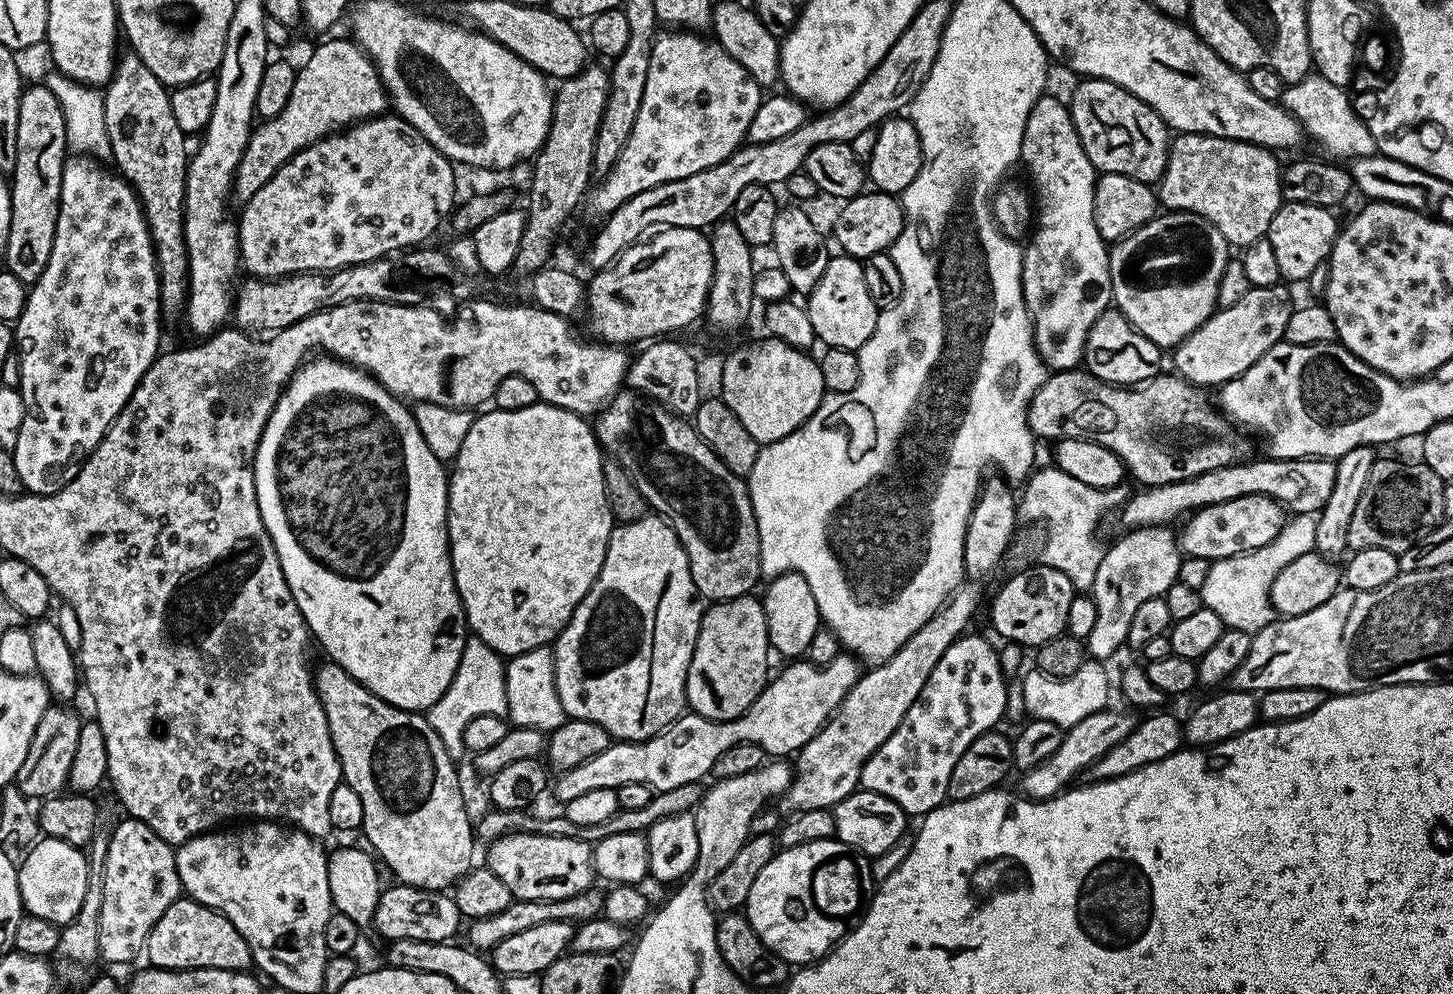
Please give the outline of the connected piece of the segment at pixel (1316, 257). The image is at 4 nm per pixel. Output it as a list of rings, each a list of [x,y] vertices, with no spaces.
[[[1281,203],[1280,209],[1272,216],[1266,229],[1266,239],[1274,246],[1278,270],[1285,281],[1304,280],[1316,272],[1316,267],[1334,252],[1338,235],[1333,213],[1322,206],[1313,204]]]

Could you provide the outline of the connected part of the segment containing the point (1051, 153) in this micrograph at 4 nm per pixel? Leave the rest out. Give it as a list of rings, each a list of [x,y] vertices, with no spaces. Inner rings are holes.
[[[1051,94],[1038,98],[1034,110],[1030,110],[1030,118],[1026,118],[1020,160],[1032,175],[1031,187],[1038,205],[1034,231],[1027,241],[1029,244],[1024,248],[1024,269],[1020,279],[1024,301],[1032,316],[1036,353],[1049,369],[1064,372],[1067,368],[1077,367],[1083,361],[1088,331],[1103,312],[1109,311],[1113,303],[1112,275],[1108,265],[1110,248],[1098,234],[1098,226],[1094,226],[1094,190],[1098,171],[1086,156],[1086,150],[1076,133],[1069,105],[1064,100],[1060,101]]]

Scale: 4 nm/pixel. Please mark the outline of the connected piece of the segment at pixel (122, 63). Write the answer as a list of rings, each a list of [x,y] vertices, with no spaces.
[[[125,52],[117,59],[112,79],[102,92],[108,150],[111,159],[116,159],[119,175],[132,185],[140,199],[150,234],[154,238],[180,238],[184,234],[184,191],[190,159],[190,147],[184,141],[186,133],[178,126],[174,110],[170,110],[169,89],[150,74],[135,52]]]

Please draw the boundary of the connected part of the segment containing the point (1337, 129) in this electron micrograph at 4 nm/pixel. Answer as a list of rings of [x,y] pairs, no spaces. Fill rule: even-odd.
[[[1255,68],[1246,75],[1250,90],[1254,90],[1254,94],[1258,94],[1258,98],[1279,101],[1280,95],[1284,91],[1288,91],[1290,94],[1288,104],[1292,115],[1300,121],[1305,133],[1311,139],[1313,136],[1329,152],[1325,152],[1329,157],[1351,162],[1377,155],[1378,149],[1371,127],[1360,121],[1359,114],[1352,109],[1352,104],[1348,101],[1349,93],[1343,88],[1334,86],[1334,82],[1326,82],[1326,78],[1322,78],[1318,74],[1309,74],[1303,76],[1298,83],[1287,85],[1286,88],[1284,79],[1273,68]]]

